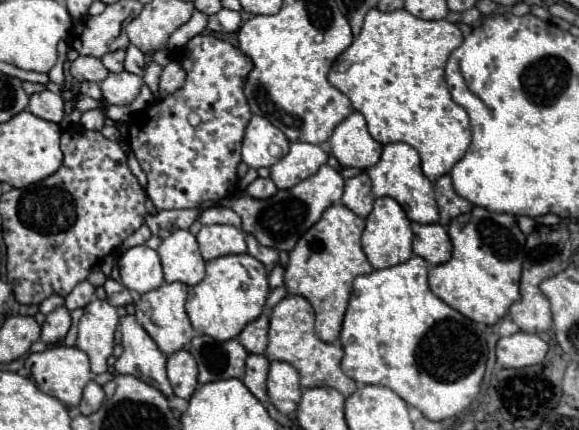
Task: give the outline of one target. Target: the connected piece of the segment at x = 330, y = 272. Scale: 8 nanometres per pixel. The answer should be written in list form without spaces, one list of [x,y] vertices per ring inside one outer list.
[[[334,204],[290,252],[290,262],[284,270],[284,286],[288,294],[300,294],[312,304],[316,312],[316,336],[324,342],[336,342],[340,336],[354,278],[374,270],[360,246],[362,230],[364,220],[360,216],[342,204]]]

